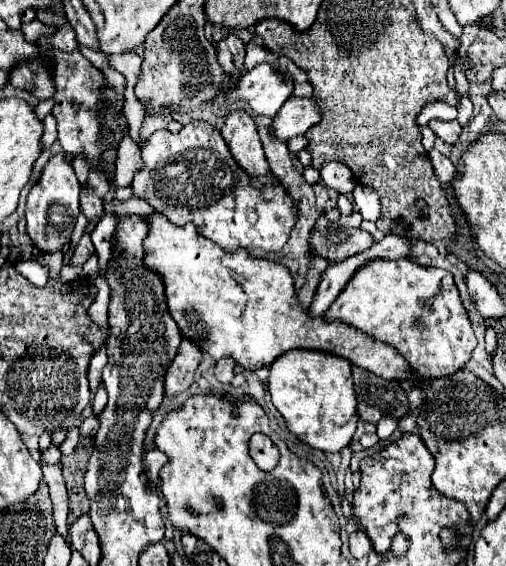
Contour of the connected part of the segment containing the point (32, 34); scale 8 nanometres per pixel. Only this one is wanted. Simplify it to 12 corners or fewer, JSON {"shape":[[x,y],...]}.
{"shape":[[37,19],[21,27],[24,38],[36,42],[53,35],[55,26],[44,25]]}

